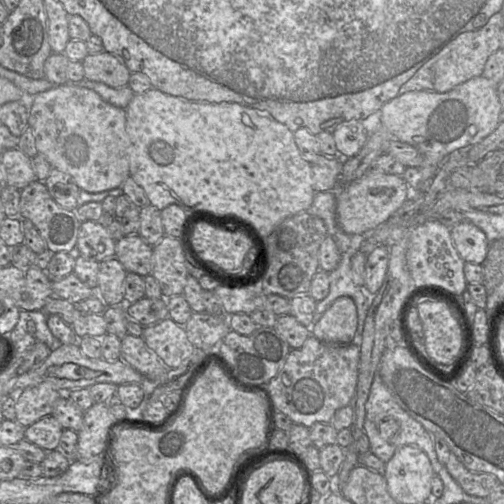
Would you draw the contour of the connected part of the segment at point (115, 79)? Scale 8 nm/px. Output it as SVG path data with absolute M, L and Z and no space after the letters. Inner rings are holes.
M107 51L89 53L82 64L86 79L99 81L110 87L127 86L132 73L116 56Z

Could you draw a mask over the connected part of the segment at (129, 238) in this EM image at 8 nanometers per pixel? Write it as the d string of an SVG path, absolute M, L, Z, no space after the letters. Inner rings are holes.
M139 234L124 235L116 241L115 257L128 272L144 277L152 274L153 246Z

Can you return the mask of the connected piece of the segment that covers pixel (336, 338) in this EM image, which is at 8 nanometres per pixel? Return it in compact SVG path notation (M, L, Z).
M348 296L337 298L310 327L310 335L330 344L356 342L357 309Z

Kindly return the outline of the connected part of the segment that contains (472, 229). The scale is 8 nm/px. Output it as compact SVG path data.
M467 220L458 223L450 231L454 246L461 258L465 262L482 264L490 243L485 233Z

